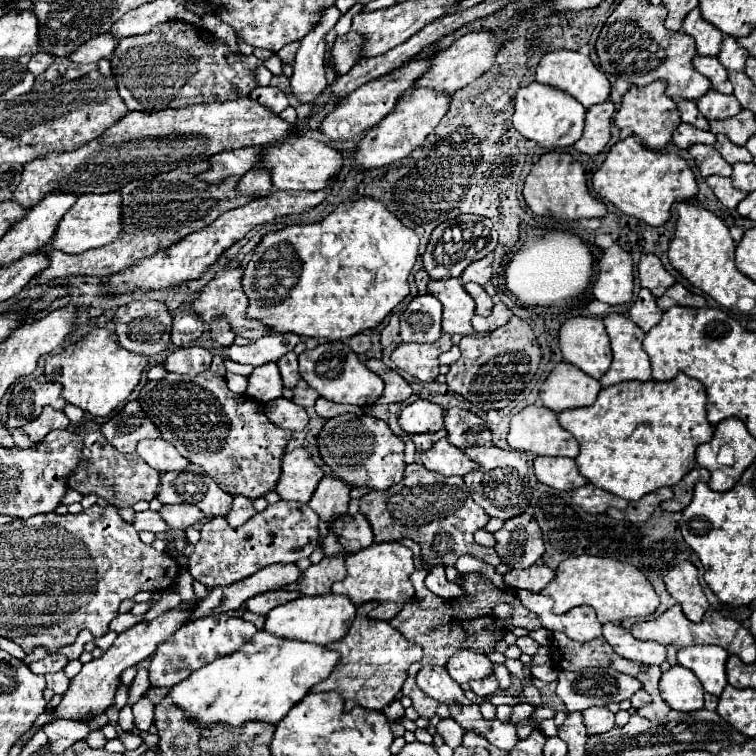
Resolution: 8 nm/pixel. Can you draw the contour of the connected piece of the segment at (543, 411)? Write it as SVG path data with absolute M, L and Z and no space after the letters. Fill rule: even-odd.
M529 405L511 417L509 445L535 455L577 457L577 439L557 423L557 413L543 405Z

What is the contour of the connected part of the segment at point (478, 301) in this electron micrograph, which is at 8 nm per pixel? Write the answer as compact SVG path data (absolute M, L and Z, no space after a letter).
M467 283L467 285L465 285L465 291L473 297L473 301L475 301L475 305L477 305L475 313L477 313L477 315L483 315L483 317L489 317L491 309L493 309L493 301L491 301L491 297L485 293L485 289L483 289L481 285L477 285L477 283Z

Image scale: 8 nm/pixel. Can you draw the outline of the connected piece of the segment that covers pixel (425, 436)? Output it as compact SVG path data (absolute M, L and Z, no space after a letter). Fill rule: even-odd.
M445 429L435 431L435 433L419 433L419 435L413 435L411 439L413 439L413 443L415 443L415 447L417 447L419 451L427 451L433 443L437 443L437 441L443 439L443 437L447 437L447 431L445 431Z

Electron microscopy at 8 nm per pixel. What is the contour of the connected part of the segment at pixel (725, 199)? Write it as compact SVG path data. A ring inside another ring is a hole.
M711 175L711 177L707 179L707 185L713 189L715 197L717 197L725 207L729 207L729 209L735 209L737 203L747 197L747 193L743 193L743 191L739 191L739 189L735 189L735 187L731 185L731 179L729 179L729 177Z

